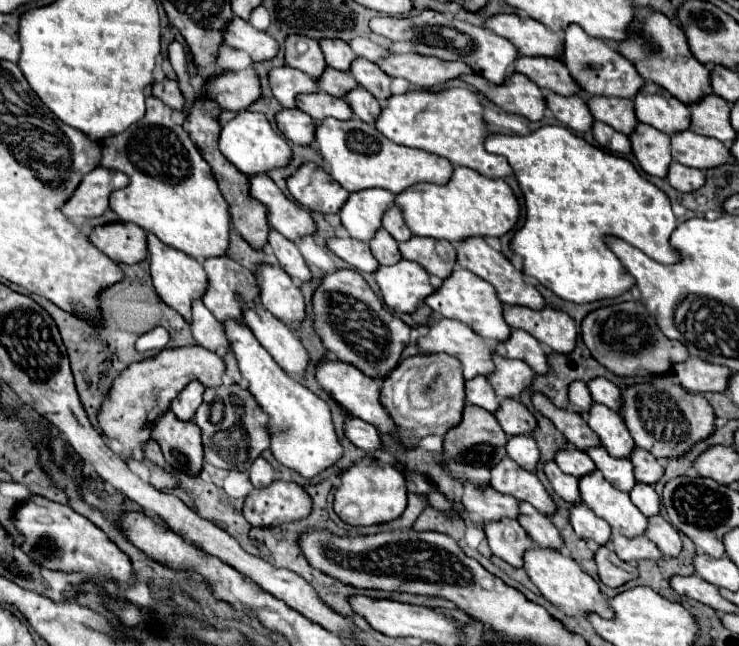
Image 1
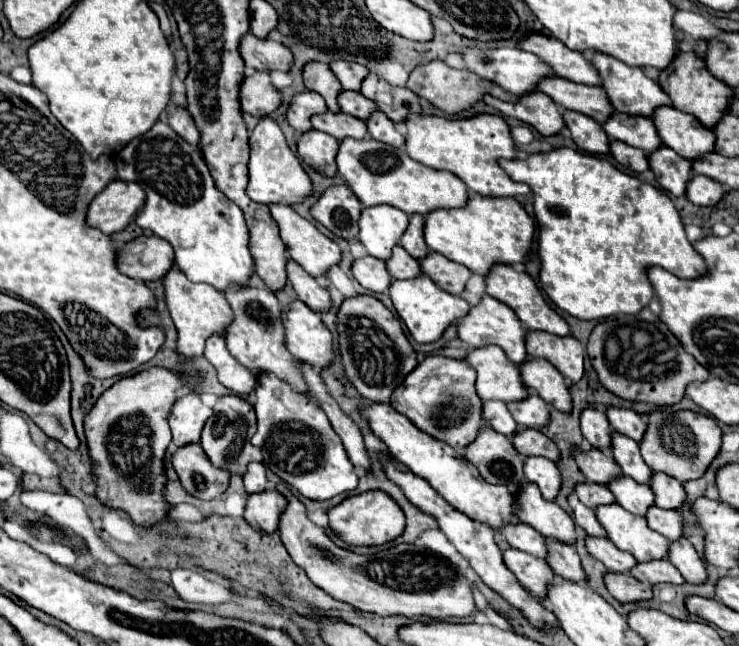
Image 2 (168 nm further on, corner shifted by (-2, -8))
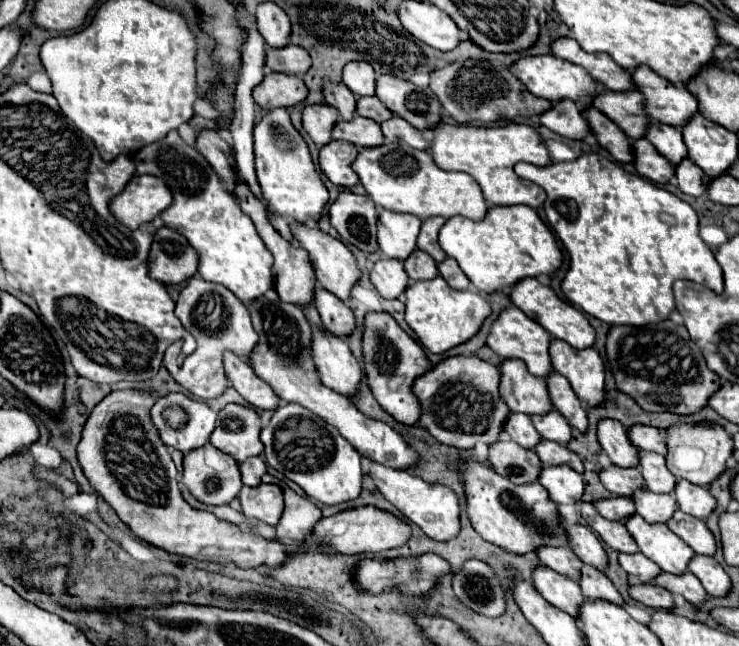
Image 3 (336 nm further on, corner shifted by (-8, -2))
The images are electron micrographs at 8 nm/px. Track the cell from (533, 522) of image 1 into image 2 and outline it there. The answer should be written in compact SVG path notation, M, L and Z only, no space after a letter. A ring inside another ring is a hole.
M545 537L545 545L547 545L545 561L549 563L555 575L565 577L569 581L577 581L577 583L585 581L585 573L579 563L579 555L573 549L573 545L565 545L553 537Z

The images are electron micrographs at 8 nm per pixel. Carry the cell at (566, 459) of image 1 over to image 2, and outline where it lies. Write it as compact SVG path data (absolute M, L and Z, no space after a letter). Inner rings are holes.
M589 481L577 483L575 493L583 501L583 505L589 505L591 509L595 509L601 503L613 503L615 501L613 493L605 485L599 485L599 483L589 483Z

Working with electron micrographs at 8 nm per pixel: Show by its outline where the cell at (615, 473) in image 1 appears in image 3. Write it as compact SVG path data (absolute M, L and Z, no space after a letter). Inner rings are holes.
M647 489L637 491L633 495L633 503L637 507L637 513L647 523L667 523L679 509L675 495L655 495L653 491Z

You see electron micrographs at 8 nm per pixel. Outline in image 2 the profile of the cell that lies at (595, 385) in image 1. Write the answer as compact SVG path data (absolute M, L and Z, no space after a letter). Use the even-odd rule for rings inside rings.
M613 405L605 407L605 415L607 415L607 419L615 431L619 431L621 435L631 437L635 441L641 441L643 431L645 431L645 423L643 423L641 415L637 415L631 409L623 409L623 407L619 409Z

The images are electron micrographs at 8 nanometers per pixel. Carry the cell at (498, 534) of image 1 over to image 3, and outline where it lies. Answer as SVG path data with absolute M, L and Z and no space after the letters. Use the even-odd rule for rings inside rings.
M537 567L533 571L533 581L535 589L543 595L545 601L579 619L579 609L585 603L585 597L577 583L571 583L571 579L563 579L563 575L551 571L549 567Z

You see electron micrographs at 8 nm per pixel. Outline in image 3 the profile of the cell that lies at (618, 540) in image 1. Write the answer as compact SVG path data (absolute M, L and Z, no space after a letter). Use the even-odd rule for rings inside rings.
M687 571L687 575L659 575L659 583L661 587L665 587L671 593L679 593L685 597L685 601L689 601L693 607L701 607L707 601L707 593L703 589L703 585L699 583L699 579Z

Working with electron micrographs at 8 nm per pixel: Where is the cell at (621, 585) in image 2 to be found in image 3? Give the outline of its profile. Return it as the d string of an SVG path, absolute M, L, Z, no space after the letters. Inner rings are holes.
M631 585L629 587L629 595L635 599L635 601L641 601L643 605L647 607L653 607L653 609L665 609L665 611L671 611L675 607L675 601L673 601L673 595L659 587L659 585Z

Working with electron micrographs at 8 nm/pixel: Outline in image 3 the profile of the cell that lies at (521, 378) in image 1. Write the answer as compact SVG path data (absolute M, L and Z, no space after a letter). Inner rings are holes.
M551 411L551 415L543 417L531 417L535 429L543 435L543 439L567 445L571 441L571 427L567 419L559 411Z

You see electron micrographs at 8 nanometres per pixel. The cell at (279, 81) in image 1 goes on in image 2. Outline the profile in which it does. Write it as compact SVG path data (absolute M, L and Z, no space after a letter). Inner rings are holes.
M301 91L297 95L293 95L291 103L289 103L289 111L287 111L287 121L289 125L297 131L309 131L311 129L311 115L315 113L323 113L327 109L327 105L323 103L323 97L315 91Z

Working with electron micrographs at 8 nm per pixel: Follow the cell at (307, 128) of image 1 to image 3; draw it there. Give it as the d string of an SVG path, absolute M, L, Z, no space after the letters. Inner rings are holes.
M331 141L325 149L319 153L319 165L327 179L341 187L353 187L359 183L359 177L351 169L359 149L351 147L351 143L343 141Z

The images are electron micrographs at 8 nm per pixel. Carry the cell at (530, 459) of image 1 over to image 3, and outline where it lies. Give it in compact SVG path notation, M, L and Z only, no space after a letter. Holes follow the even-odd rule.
M547 467L541 471L539 483L549 491L555 503L577 503L585 493L583 477L571 467Z

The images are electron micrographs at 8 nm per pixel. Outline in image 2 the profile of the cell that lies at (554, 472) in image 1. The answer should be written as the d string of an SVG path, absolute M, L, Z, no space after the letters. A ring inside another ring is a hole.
M571 493L571 495L567 497L567 501L569 501L569 507L573 509L573 521L575 521L575 525L583 527L589 535L599 535L599 537L605 535L605 529L599 525L593 509L585 507L585 505L577 499L575 493Z

